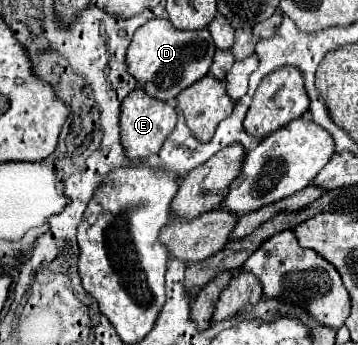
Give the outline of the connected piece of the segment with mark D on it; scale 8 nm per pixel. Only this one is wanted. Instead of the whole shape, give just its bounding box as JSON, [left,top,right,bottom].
[125,19,215,103]

